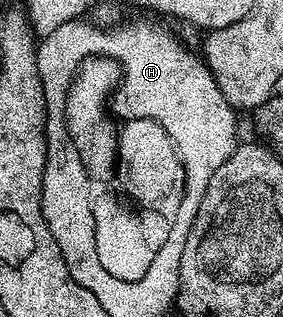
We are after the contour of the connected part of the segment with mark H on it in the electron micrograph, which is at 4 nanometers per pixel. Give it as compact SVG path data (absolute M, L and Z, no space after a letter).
M72 21L61 25L61 29L53 29L53 33L42 36L38 44L39 76L43 78L45 89L45 105L47 106L47 160L43 174L43 196L41 209L45 221L49 225L49 233L53 233L53 241L57 241L57 249L61 249L61 257L65 257L65 265L69 265L69 273L73 281L85 285L89 289L95 281L95 267L101 265L97 257L97 242L94 240L94 205L93 191L87 188L89 174L78 155L77 145L70 136L66 123L66 97L70 91L71 83L75 79L77 70L84 60L91 56L107 56L115 59L122 67L122 79L113 92L109 107L116 111L123 121L133 119L154 119L158 125L165 129L164 135L155 135L159 143L159 151L151 151L151 155L167 155L167 159L131 159L131 151L123 147L123 153L117 160L117 175L123 182L123 191L131 199L140 203L140 208L155 209L175 191L175 183L183 179L183 196L179 199L179 215L183 219L175 219L171 224L172 236L179 237L186 232L188 221L195 218L195 211L199 208L201 197L209 185L209 177L235 152L237 138L235 139L236 108L221 93L217 81L212 77L202 58L190 55L173 36L151 23L127 23L116 31L102 31L85 21Z

